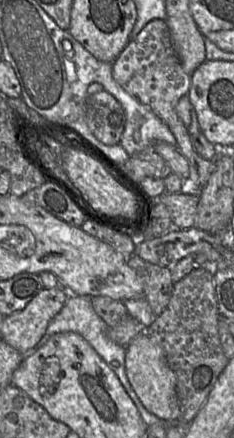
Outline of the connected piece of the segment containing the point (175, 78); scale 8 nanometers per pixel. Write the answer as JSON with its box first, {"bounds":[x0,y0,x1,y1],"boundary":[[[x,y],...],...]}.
{"bounds":[112,20,215,191],"boundary":[[[165,20],[149,21],[138,35],[127,43],[116,60],[112,62],[112,76],[126,92],[139,102],[148,105],[169,127],[176,138],[178,149],[189,162],[189,179],[201,191],[215,169],[215,162],[202,158],[196,152],[189,131],[177,114],[177,103],[182,96],[188,94],[191,78],[183,70],[173,48]]]}

